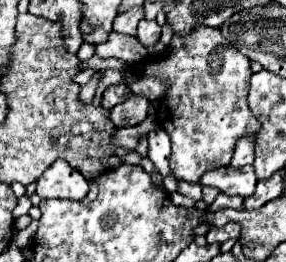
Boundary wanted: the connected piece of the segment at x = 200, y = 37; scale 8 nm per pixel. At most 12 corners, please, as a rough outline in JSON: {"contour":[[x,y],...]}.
{"contour":[[217,27],[173,37],[159,125],[179,181],[227,167],[259,131],[251,61]]}

